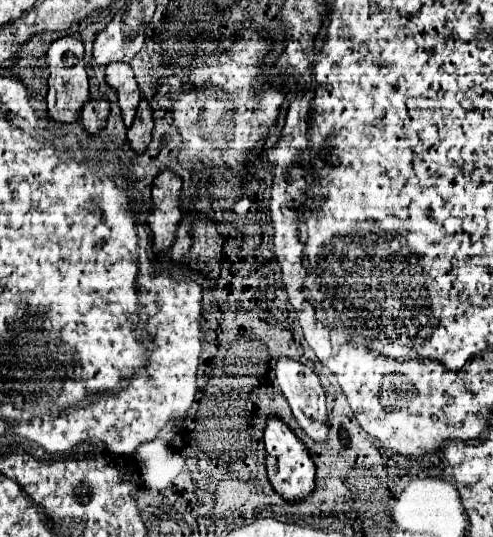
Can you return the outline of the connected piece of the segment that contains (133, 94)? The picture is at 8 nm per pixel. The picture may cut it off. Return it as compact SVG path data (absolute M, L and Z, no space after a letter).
M111 62L109 68L105 70L105 78L107 78L109 86L113 86L117 90L119 106L123 110L123 120L125 120L125 126L129 128L135 118L137 104L141 100L141 92L135 82L133 68L127 62Z

